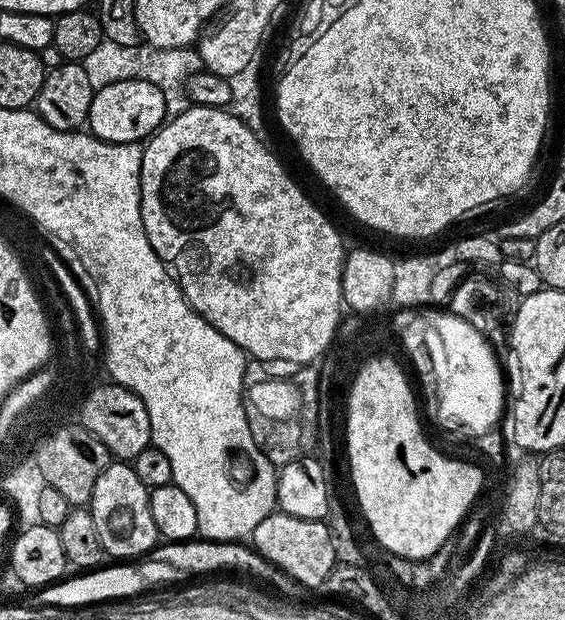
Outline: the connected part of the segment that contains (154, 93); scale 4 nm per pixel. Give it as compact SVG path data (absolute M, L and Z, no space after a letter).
M116 81L116 85L97 88L90 106L89 134L106 143L136 143L145 140L167 118L167 92L148 81Z

